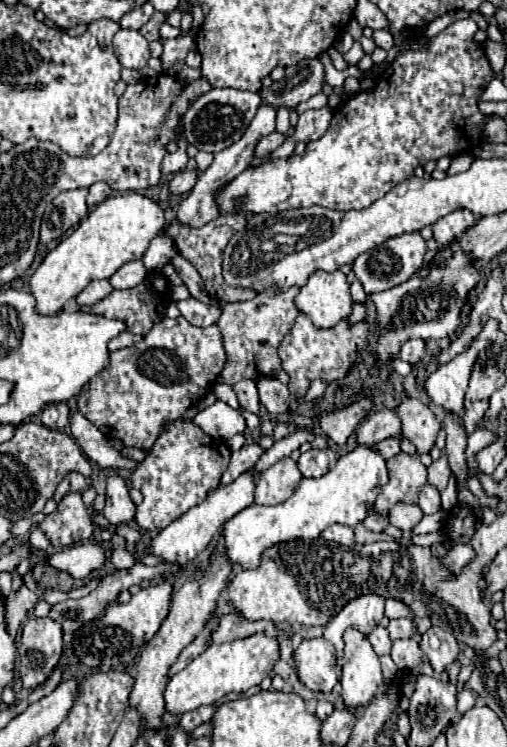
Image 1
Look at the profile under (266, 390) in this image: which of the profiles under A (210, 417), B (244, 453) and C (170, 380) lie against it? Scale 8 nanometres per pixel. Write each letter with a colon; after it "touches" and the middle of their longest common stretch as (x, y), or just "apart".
A: apart
B: apart
C: apart

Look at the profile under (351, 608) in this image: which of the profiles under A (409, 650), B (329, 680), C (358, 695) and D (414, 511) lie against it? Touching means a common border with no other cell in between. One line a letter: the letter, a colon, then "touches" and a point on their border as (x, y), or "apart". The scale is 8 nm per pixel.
A: apart
B: touches (334, 649)
C: touches (343, 640)
D: apart

